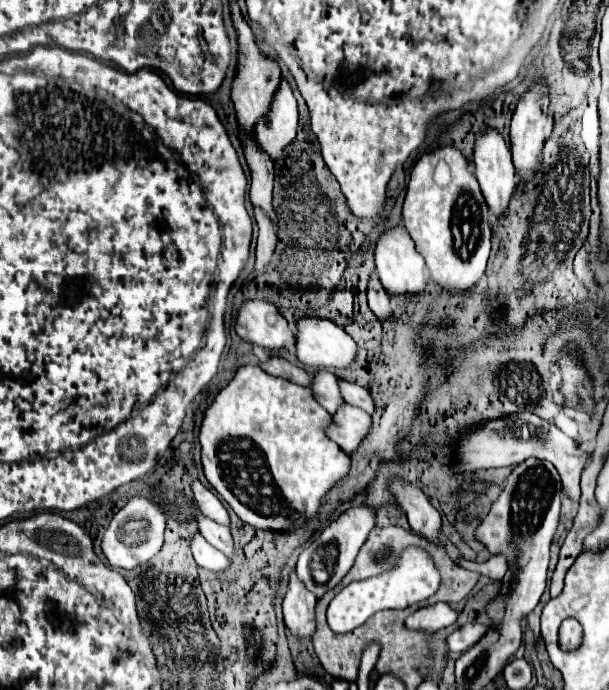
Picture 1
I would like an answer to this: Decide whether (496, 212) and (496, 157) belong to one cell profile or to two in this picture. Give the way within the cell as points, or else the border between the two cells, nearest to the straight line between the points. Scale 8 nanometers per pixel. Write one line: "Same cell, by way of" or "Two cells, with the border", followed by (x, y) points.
Same cell, by way of (496, 184)

